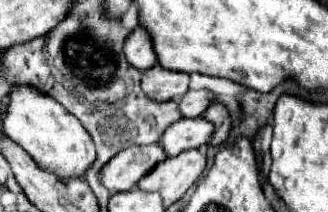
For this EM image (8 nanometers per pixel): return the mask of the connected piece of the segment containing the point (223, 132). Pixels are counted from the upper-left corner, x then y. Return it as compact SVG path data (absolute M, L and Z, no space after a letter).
M213 102L207 112L203 114L203 118L207 118L209 122L215 124L215 134L211 138L211 144L217 146L217 144L223 144L227 138L229 138L229 132L231 132L231 116L227 112L227 108L221 104L221 102Z

